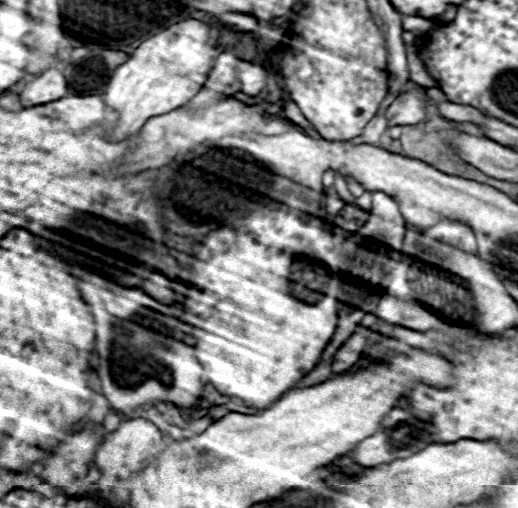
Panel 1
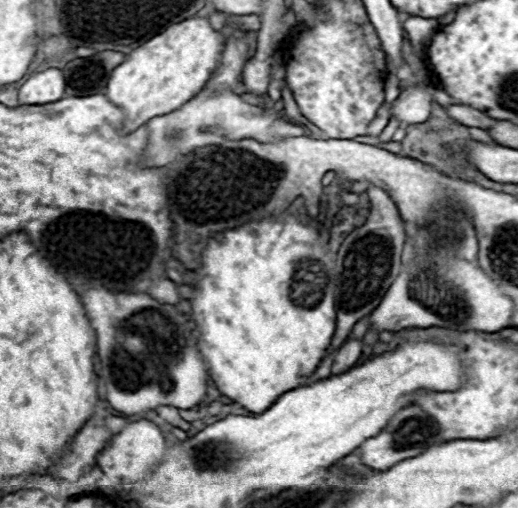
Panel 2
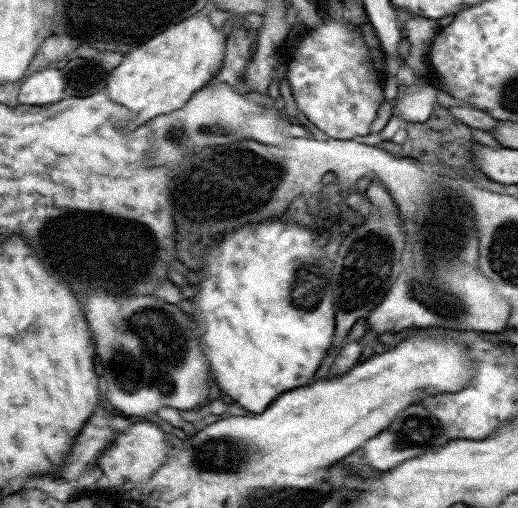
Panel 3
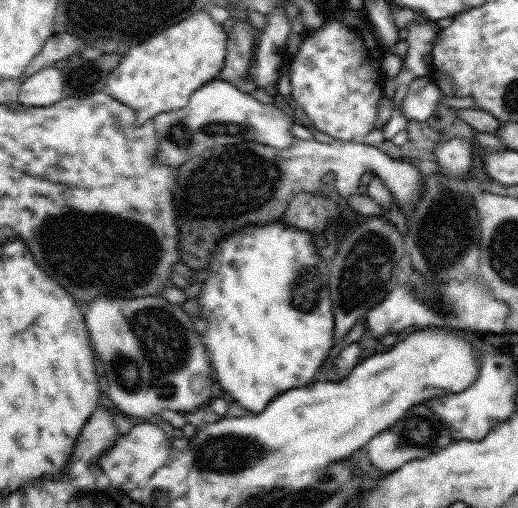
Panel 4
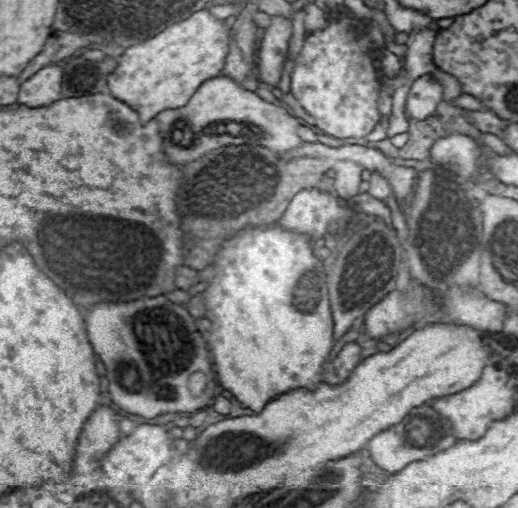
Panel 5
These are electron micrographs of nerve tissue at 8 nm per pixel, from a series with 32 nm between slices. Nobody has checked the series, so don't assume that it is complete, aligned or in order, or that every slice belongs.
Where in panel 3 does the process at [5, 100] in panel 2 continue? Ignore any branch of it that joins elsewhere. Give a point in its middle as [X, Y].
[7, 93]

